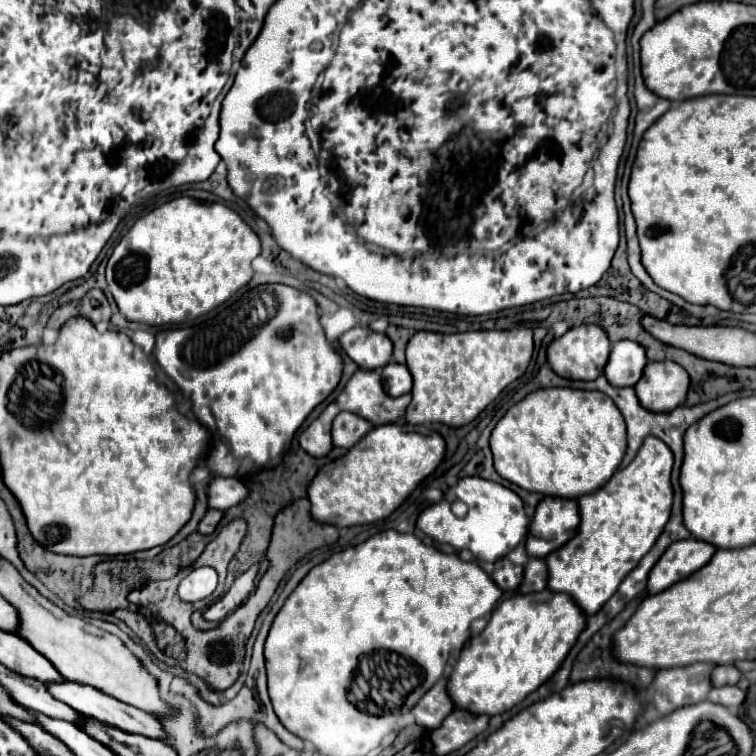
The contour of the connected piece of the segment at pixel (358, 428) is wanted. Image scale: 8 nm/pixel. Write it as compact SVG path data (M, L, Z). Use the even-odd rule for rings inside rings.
M338 413L332 425L334 447L344 447L344 449L354 447L366 435L368 429L372 429L372 425L362 417L354 413Z

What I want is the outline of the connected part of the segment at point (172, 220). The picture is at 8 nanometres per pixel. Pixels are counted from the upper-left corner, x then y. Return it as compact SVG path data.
M192 197L172 199L148 215L140 217L120 239L106 265L108 289L128 321L146 325L168 325L192 321L230 299L240 287L250 283L252 261L260 255L258 235L244 219L222 203L202 203Z

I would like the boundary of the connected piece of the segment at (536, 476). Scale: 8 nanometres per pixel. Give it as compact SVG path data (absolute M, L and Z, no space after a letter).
M568 387L538 389L506 411L492 431L490 447L494 453L494 467L506 481L526 491L578 499L598 491L616 473L626 453L626 423L614 401L600 391L580 391Z

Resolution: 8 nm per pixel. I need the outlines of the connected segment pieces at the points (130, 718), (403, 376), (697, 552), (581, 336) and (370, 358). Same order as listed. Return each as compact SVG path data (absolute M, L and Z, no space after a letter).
M64 681L62 685L48 685L48 689L50 689L50 693L58 701L68 703L72 709L78 709L86 717L98 719L100 723L106 723L106 725L116 727L116 729L122 729L126 733L134 733L134 735L144 735L144 737L150 737L150 739L158 739L158 741L166 741L168 739L168 733L164 731L162 723L156 717L152 717L152 715L148 715L144 711L138 711L132 705L126 705L122 701L114 701L114 697L106 697L104 693L98 693L98 691L90 689L88 685L74 685L72 681Z
M388 363L382 369L382 383L384 389L390 397L400 397L410 393L412 389L412 375L408 371L406 365L398 365L398 363Z
M676 541L654 565L648 579L648 593L662 593L670 585L682 581L684 577L690 577L696 569L702 569L712 559L714 551L716 547L706 541Z
M580 325L572 327L566 335L554 339L548 345L548 363L552 371L564 379L580 379L580 381L592 381L602 375L604 365L610 355L610 339L608 333L598 325Z
M354 327L340 337L346 355L362 369L384 367L392 355L392 341L384 333L374 333L368 327Z

